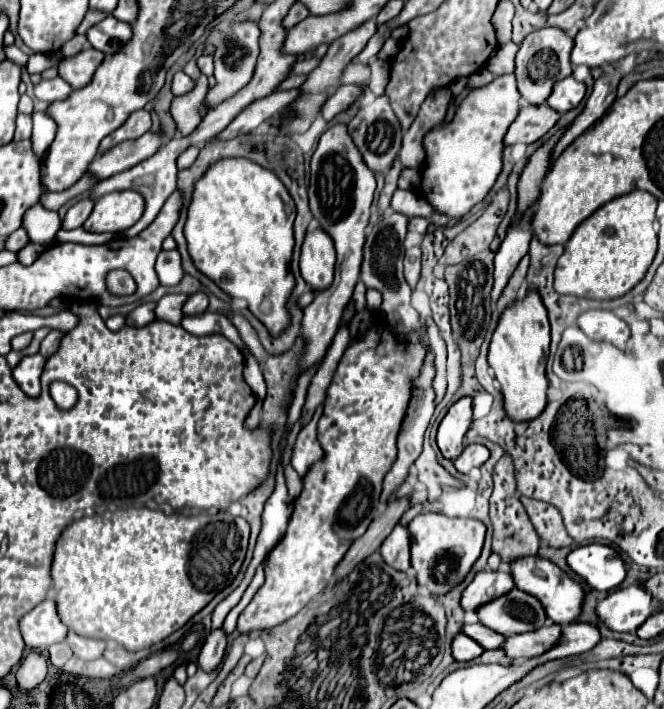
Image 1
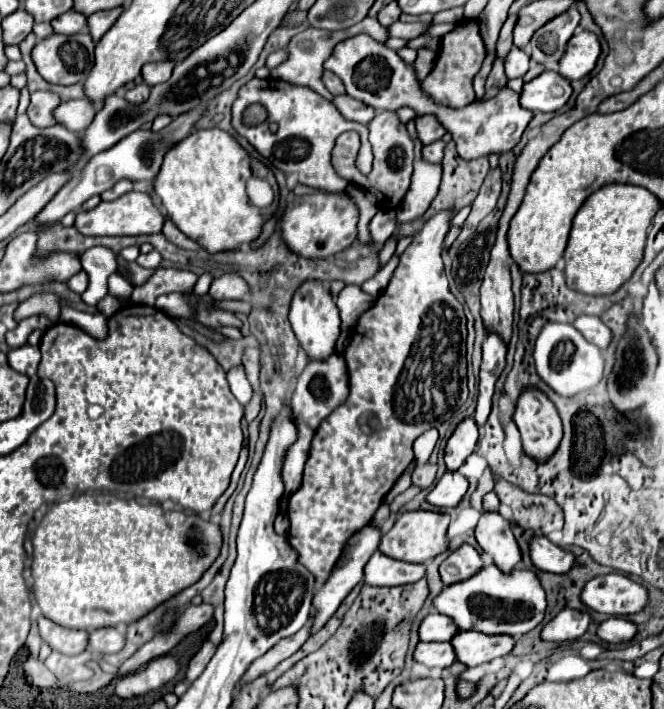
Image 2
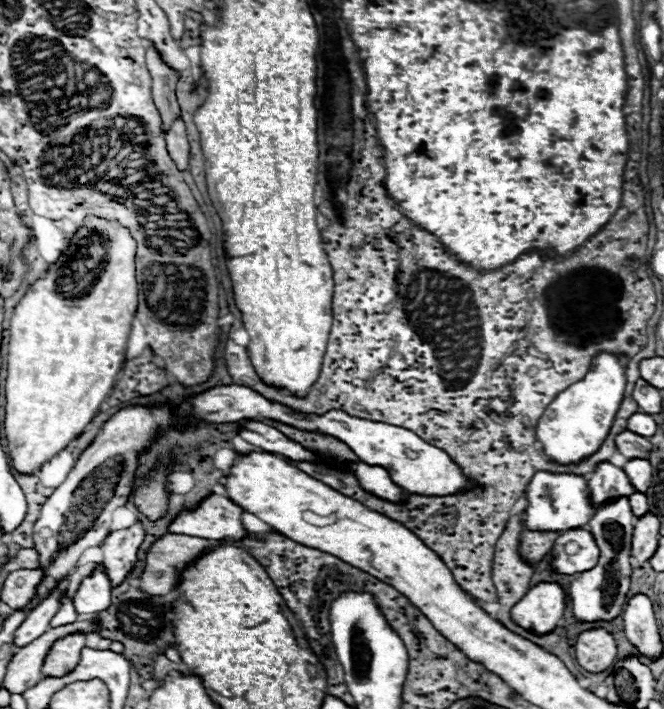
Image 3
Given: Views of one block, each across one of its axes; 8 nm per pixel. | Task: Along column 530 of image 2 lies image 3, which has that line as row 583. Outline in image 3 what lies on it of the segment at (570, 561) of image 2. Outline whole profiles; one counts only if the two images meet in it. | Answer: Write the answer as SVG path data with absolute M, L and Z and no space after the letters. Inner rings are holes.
M540 582L512 608L512 620L534 634L548 634L562 618L566 600L568 596L558 582Z

